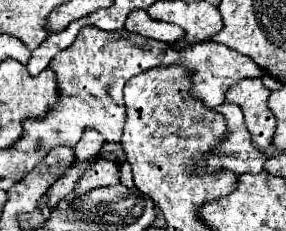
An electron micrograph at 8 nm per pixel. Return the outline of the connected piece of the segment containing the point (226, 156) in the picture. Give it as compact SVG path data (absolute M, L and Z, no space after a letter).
M231 102L217 106L217 112L221 112L229 122L229 134L225 136L225 142L215 150L215 154L207 156L207 170L225 168L237 174L259 174L267 156L253 144L251 134L243 122L243 112L237 108L237 104Z

